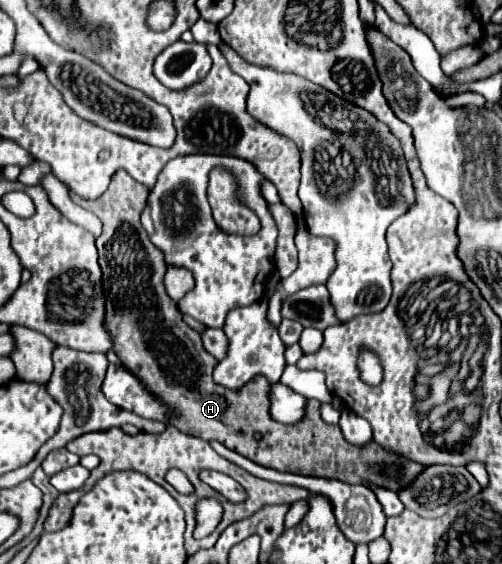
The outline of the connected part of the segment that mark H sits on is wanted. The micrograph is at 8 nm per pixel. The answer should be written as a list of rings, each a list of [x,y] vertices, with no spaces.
[[[117,169],[103,197],[85,201],[71,189],[69,195],[73,203],[93,211],[103,221],[97,249],[107,297],[105,323],[113,335],[113,351],[123,365],[141,379],[149,393],[171,409],[169,425],[205,441],[221,441],[227,449],[265,467],[331,477],[345,483],[363,483],[369,479],[397,491],[399,487],[409,485],[423,469],[423,465],[415,461],[389,455],[373,441],[363,449],[349,445],[343,439],[339,425],[327,425],[321,419],[319,403],[313,399],[307,401],[305,417],[297,425],[283,425],[271,419],[267,397],[269,381],[263,375],[253,377],[253,381],[241,389],[217,385],[213,381],[213,365],[217,365],[217,359],[213,359],[211,353],[205,353],[201,337],[181,321],[177,303],[163,287],[165,259],[161,249],[149,241],[147,231],[141,227],[139,215],[147,205],[149,189],[133,181],[123,169]]]

